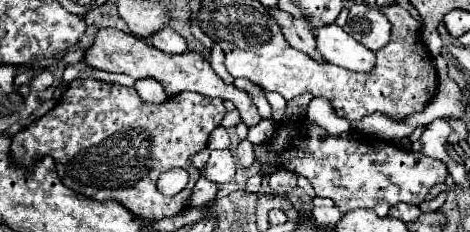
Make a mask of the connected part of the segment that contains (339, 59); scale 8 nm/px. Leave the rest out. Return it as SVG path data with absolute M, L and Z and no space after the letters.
M335 23L315 29L315 41L321 57L333 65L351 71L369 71L375 65L375 53L363 47Z

